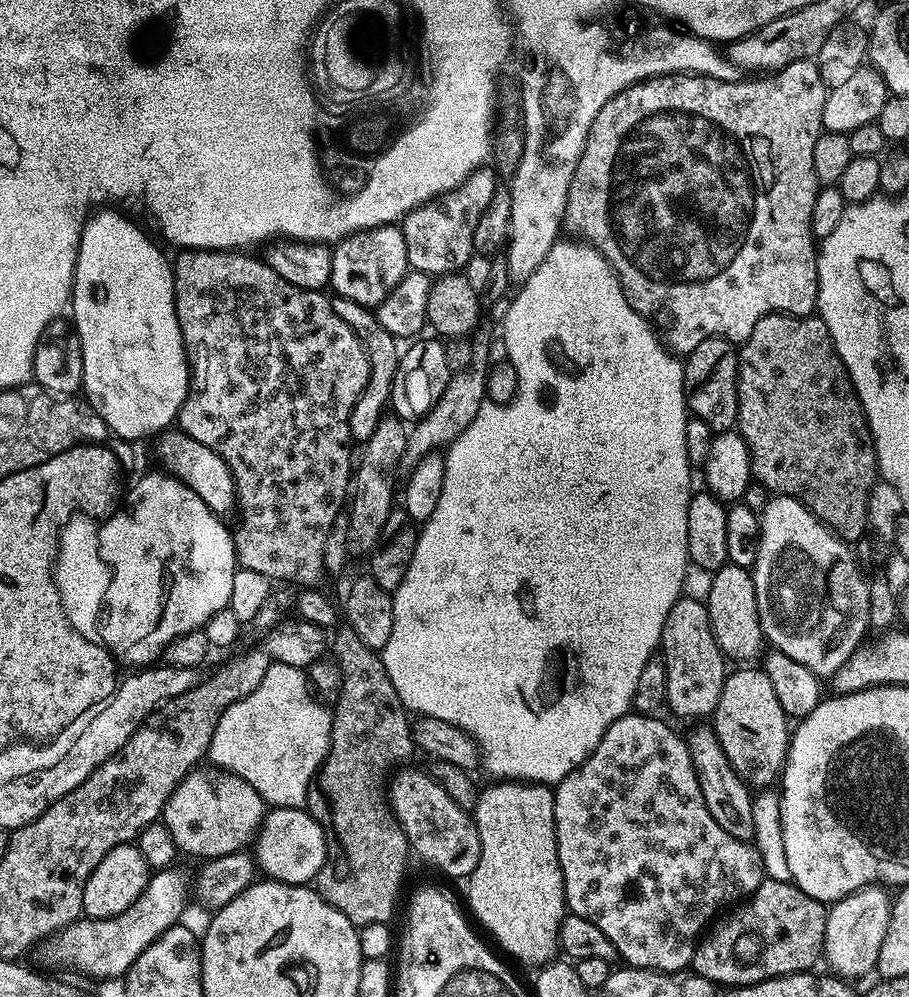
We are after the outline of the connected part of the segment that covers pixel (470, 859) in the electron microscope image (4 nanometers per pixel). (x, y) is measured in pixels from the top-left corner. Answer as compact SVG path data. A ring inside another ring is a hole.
M401 767L391 777L386 788L386 799L392 809L400 829L406 834L409 849L420 860L425 860L432 868L445 872L448 876L467 878L472 875L474 866L482 850L478 838L476 821L427 771Z

